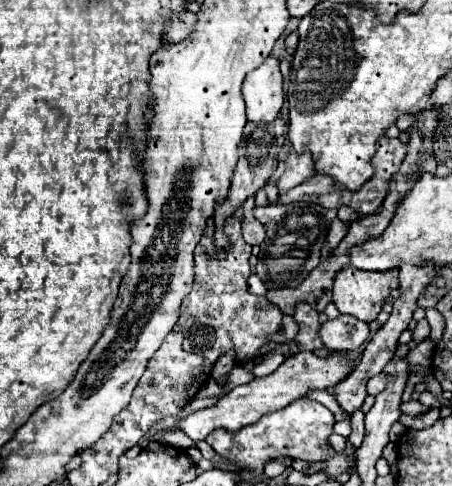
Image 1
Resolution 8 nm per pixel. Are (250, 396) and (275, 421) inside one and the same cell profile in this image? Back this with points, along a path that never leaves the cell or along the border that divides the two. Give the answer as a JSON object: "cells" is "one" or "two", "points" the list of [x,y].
{"cells":"two","points":[[230,432],[238,432],[243,427],[255,424],[262,416],[281,410],[289,406],[294,400],[305,397]]}

